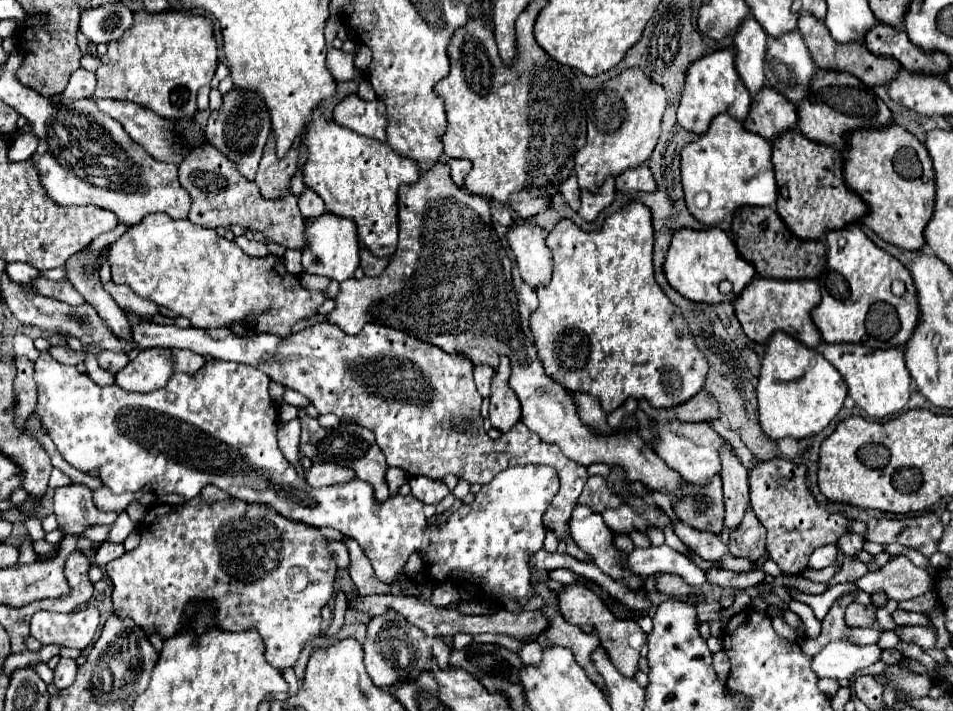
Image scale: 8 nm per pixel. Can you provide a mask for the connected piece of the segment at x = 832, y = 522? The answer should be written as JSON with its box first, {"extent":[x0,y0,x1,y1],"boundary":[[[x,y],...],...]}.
{"extent":[750,459,848,575],"boundary":[[[784,459],[764,461],[750,473],[750,503],[758,521],[766,527],[766,549],[786,575],[804,573],[814,549],[836,543],[848,531],[848,519],[820,507],[804,479],[806,467]]]}

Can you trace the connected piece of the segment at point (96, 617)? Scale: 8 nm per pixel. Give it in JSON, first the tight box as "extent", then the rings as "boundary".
{"extent":[32,605,100,649],"boundary":[[[88,605],[78,613],[50,613],[38,611],[32,621],[32,637],[40,643],[56,643],[60,647],[86,649],[94,639],[100,623],[100,613],[96,607]]]}

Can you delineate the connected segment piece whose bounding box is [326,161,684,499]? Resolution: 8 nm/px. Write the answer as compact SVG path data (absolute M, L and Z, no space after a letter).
M438 161L428 171L420 173L416 183L402 185L400 197L398 197L398 209L400 209L398 213L400 243L386 271L380 277L364 277L360 281L358 279L342 281L338 295L334 299L336 305L332 313L326 315L326 319L330 323L336 323L348 335L358 335L362 327L372 321L386 327L402 329L406 333L412 333L412 337L420 341L438 345L446 353L460 353L468 357L474 365L490 365L492 369L498 369L500 357L506 355L512 365L508 383L522 403L522 421L530 431L538 433L542 441L556 443L566 457L578 461L580 465L588 467L592 463L606 463L610 467L622 467L624 479L642 481L650 491L668 491L674 499L680 499L684 479L680 477L680 473L670 469L644 439L640 439L636 433L624 435L622 431L616 431L616 433L602 435L592 431L582 423L574 397L568 393L568 389L564 389L544 373L544 367L536 353L534 343L530 343L530 339L522 333L522 327L520 327L518 297L514 291L512 275L510 275L510 269L512 269L510 257L494 231L490 203L484 197L470 195L454 187L450 179L448 163Z

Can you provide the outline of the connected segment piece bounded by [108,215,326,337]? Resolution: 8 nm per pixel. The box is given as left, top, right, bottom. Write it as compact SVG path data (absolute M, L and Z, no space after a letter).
M148 215L142 223L130 227L118 241L114 241L114 243L110 245L110 257L108 257L108 261L110 261L110 267L112 267L112 281L114 281L114 283L126 283L126 285L128 285L134 293L138 293L140 297L150 299L150 301L154 301L156 305L162 305L162 307L166 307L166 309L170 309L170 311L174 311L174 313L178 313L178 315L190 319L192 325L194 325L194 327L200 327L200 329L232 327L234 323L250 323L258 333L276 333L276 335L286 337L286 335L292 333L290 329L292 329L292 325L294 325L296 321L308 319L308 317L316 317L316 307L322 305L324 299L326 299L322 291L308 291L308 289L304 289L304 287L300 285L300 281L298 281L296 275L288 275L288 271L286 271L282 259L278 259L278 257L274 257L274 255L270 255L270 257L250 257L250 255L246 255L234 241L228 241L228 239L220 237L214 229L204 229L204 227L200 227L200 225L196 225L196 223L188 221L188 219L180 219L180 221L178 221L178 219L170 219L168 215Z

